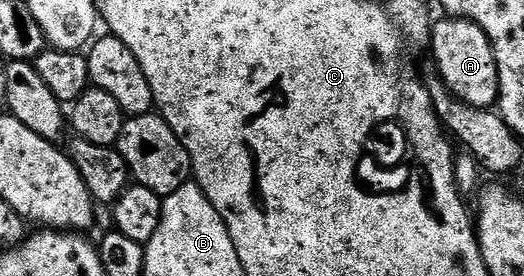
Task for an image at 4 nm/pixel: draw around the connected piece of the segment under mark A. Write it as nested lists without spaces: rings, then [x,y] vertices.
[[[436,20],[431,30],[429,53],[435,56],[433,65],[457,99],[475,108],[490,110],[499,99],[499,72],[491,40],[472,21],[446,20]]]

